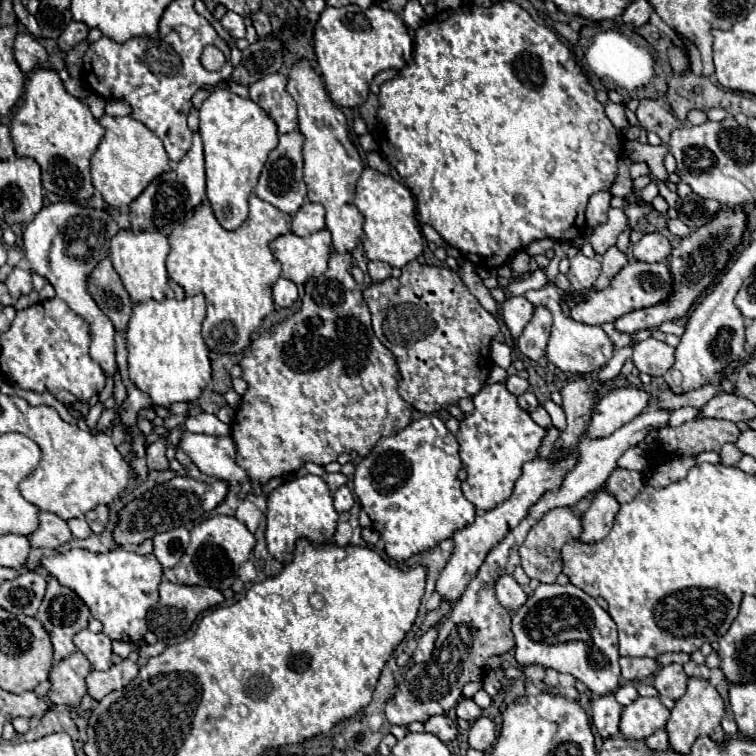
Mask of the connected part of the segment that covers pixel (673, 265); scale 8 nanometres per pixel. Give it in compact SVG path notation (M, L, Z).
M736 207L730 213L720 211L714 217L714 221L710 221L708 225L696 229L688 237L684 237L680 241L680 245L674 247L672 255L668 257L668 267L670 267L670 271L674 275L672 297L662 305L648 307L648 309L638 309L638 311L632 311L628 315L622 315L620 319L614 321L616 331L632 335L632 333L636 333L640 329L652 329L652 327L658 327L664 321L680 319L690 309L694 299L724 271L726 263L732 259L732 251L742 241L744 229L746 229L746 213L740 207Z

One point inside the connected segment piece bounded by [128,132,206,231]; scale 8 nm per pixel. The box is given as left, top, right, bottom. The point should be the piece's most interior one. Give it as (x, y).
(167, 200)

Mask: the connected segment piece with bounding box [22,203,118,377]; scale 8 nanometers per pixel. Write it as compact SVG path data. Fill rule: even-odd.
M54 203L42 207L36 217L24 227L22 243L24 255L30 261L30 269L48 279L56 297L64 299L68 307L90 325L90 357L100 363L104 375L112 377L118 371L114 349L114 325L100 311L96 301L88 293L88 275L110 253L110 241L118 233L118 225L108 211L86 209L74 203Z

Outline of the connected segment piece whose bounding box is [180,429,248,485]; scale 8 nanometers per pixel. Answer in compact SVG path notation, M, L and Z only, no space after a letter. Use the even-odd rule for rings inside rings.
M182 429L180 449L184 449L184 453L192 459L192 463L208 477L240 485L248 481L248 473L236 463L234 439L228 435L212 437Z

